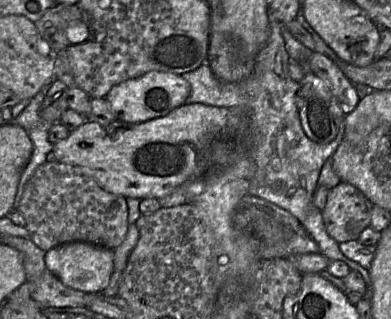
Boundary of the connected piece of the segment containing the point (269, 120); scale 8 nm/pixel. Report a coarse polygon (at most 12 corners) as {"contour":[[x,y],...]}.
{"contour":[[280,22],[243,81],[207,63],[185,103],[247,111],[248,195],[291,212],[330,261],[341,252],[313,203],[343,140],[305,134]]}

